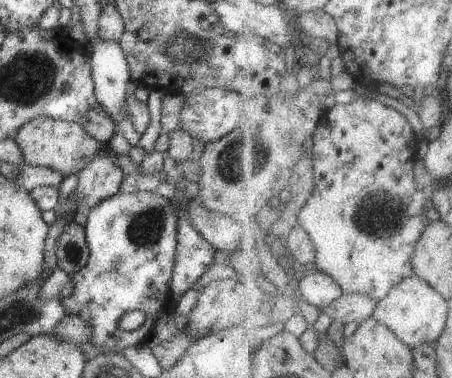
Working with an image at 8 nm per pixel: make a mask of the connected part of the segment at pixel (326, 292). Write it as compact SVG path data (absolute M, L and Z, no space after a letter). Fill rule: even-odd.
M318 271L307 275L301 280L298 296L312 305L325 310L335 301L344 297L345 289L336 281L335 277L326 272Z

